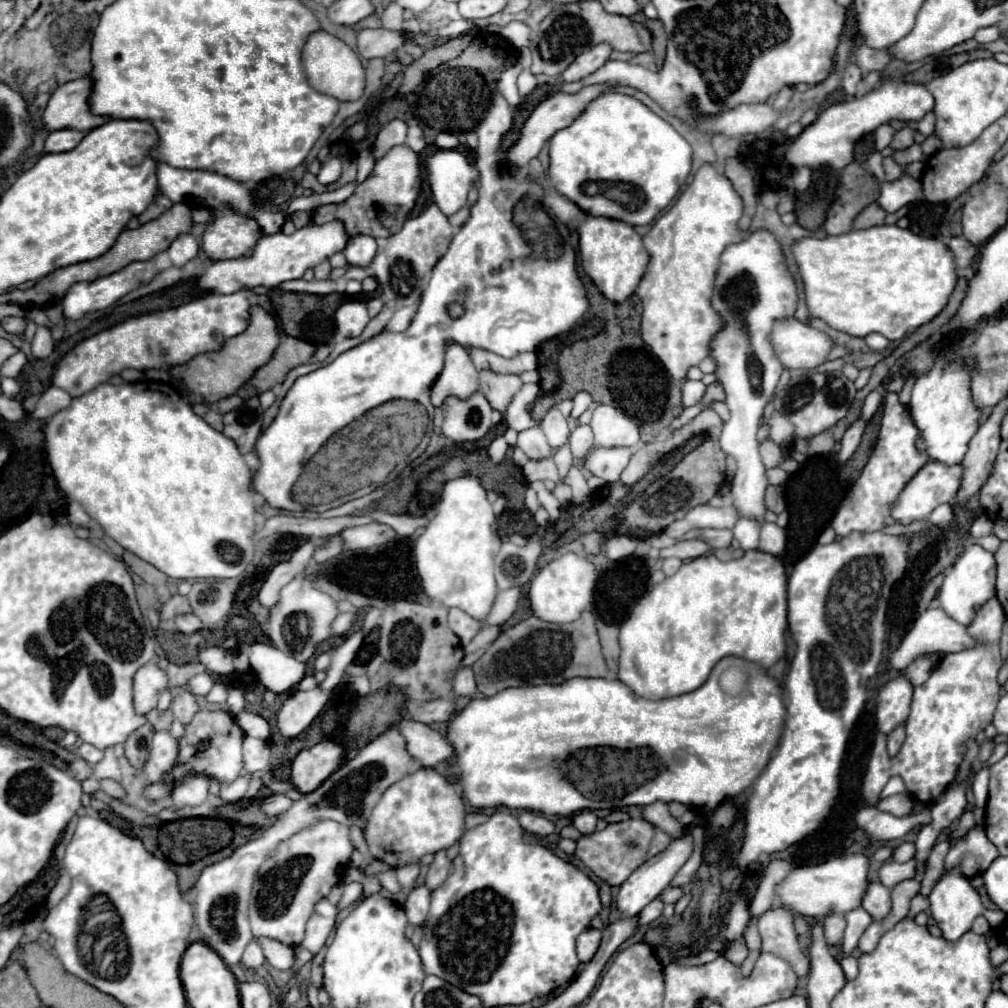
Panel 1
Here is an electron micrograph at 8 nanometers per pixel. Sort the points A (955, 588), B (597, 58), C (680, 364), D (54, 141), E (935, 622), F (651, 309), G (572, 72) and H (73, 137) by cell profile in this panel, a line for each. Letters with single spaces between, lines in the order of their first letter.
A
B G
C F
D H
E

